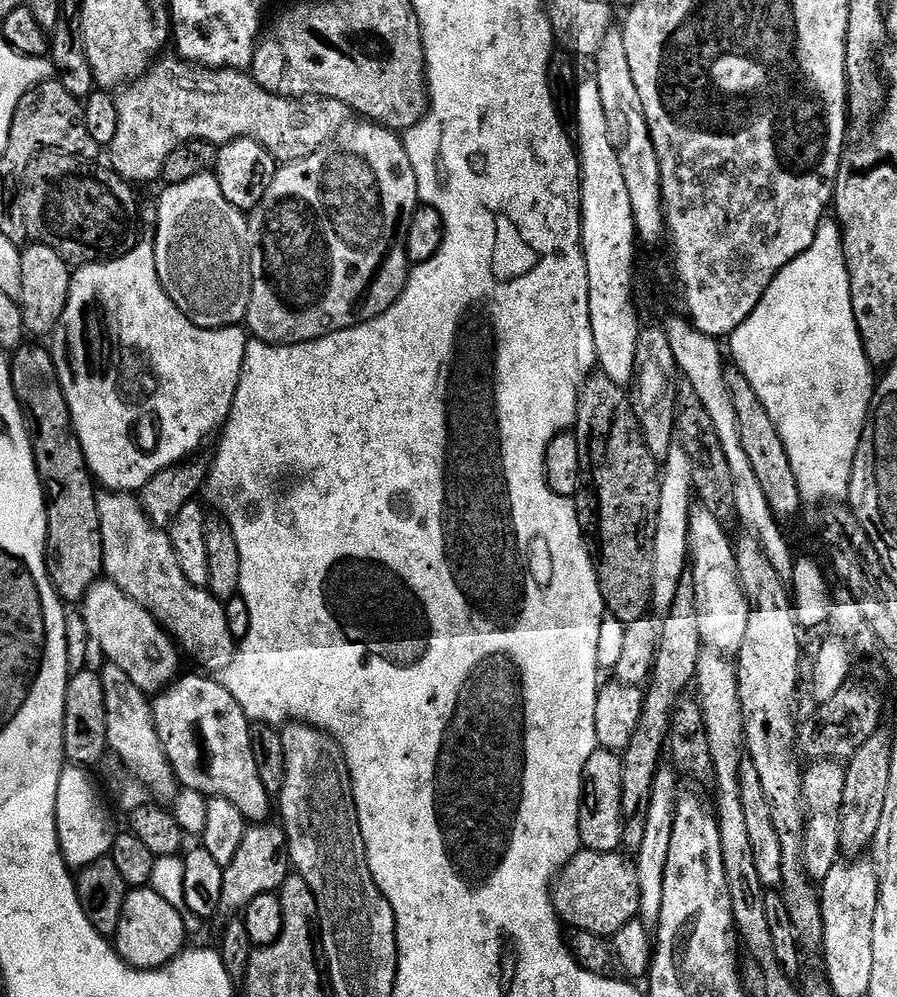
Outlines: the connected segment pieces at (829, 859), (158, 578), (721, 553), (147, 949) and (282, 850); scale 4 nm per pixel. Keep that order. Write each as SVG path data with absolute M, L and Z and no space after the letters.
M820 762L814 768L809 767L805 774L806 806L808 807L807 823L802 835L804 870L808 879L822 882L834 870L841 859L840 824L843 814L843 791L846 789L845 769L838 768L830 762Z
M112 492L101 495L98 499L98 514L104 542L104 572L107 579L116 584L133 600L152 613L161 625L181 645L192 648L192 652L208 668L223 670L233 667L238 656L238 640L232 637L232 628L228 625L228 616L224 613L225 605L212 595L211 591L194 585L188 581L180 565L180 559L172 545L171 535L161 530L148 519L144 513L144 505L135 495Z
M693 503L688 517L688 551L690 575L696 588L696 617L700 627L700 639L712 648L721 648L724 654L732 654L745 647L748 624L748 598L741 584L736 549L728 541L722 520L709 511L707 504Z
M152 886L133 887L128 893L128 901L124 903L120 925L114 933L114 947L121 958L133 968L155 970L167 966L185 951L184 920L180 917L181 909L177 908L166 897L159 896Z
M256 822L245 831L242 846L224 869L224 902L230 909L243 910L254 898L267 892L279 893L290 875L290 845L285 829L279 823Z

